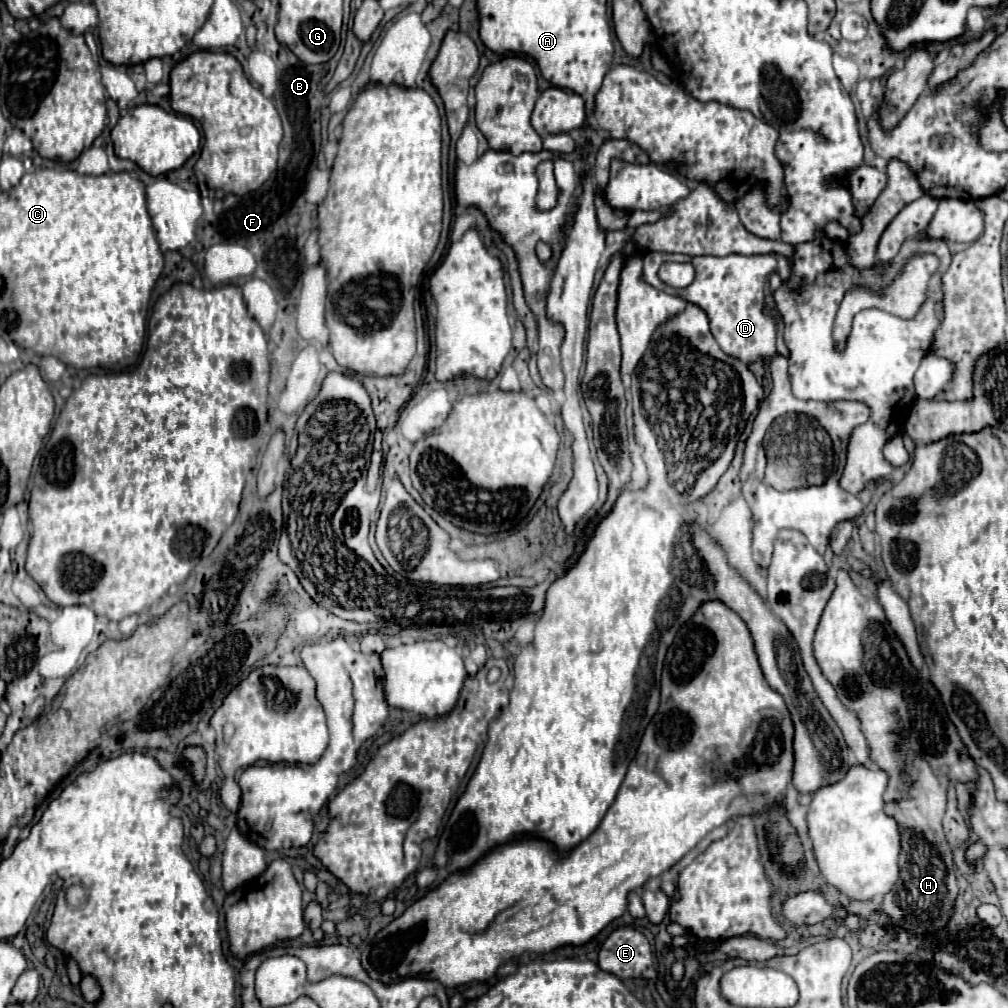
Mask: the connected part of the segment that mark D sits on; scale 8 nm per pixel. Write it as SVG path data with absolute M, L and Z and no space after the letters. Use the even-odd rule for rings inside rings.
M647 252L643 256L643 278L657 290L667 294L681 296L683 300L705 310L711 326L711 334L727 356L733 356L745 364L763 360L767 366L775 358L775 322L771 316L763 314L763 298L769 276L775 272L775 256L741 256L729 254L725 258L717 256L679 256L679 254L661 254ZM663 262L691 262L695 268L695 280L681 290L675 290L659 280L657 272Z

